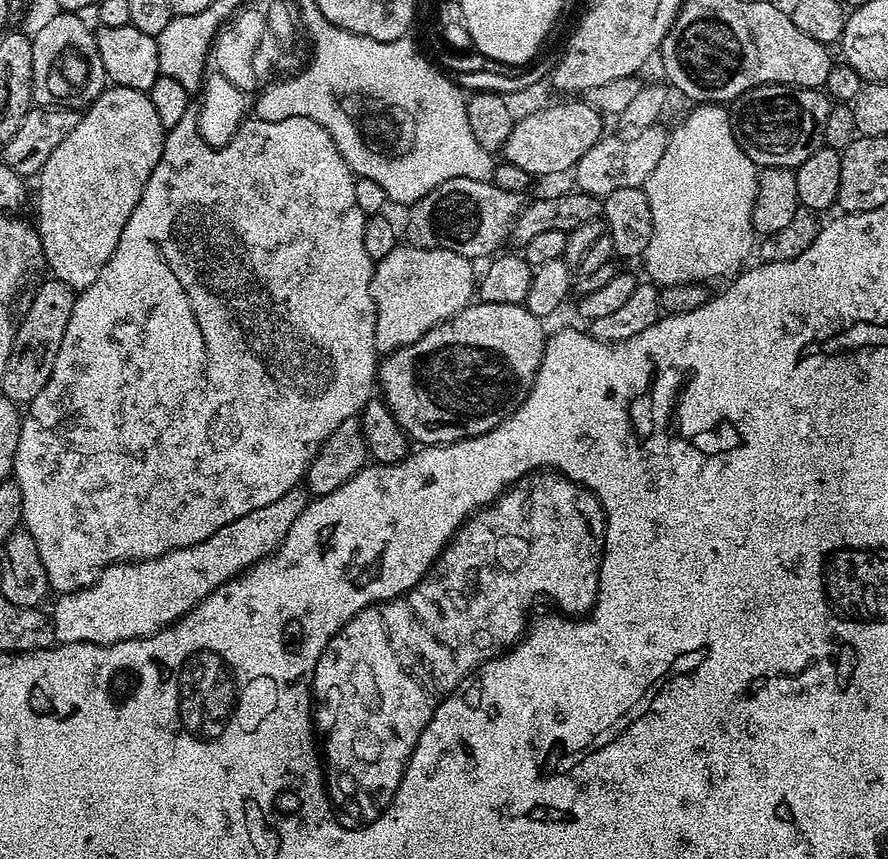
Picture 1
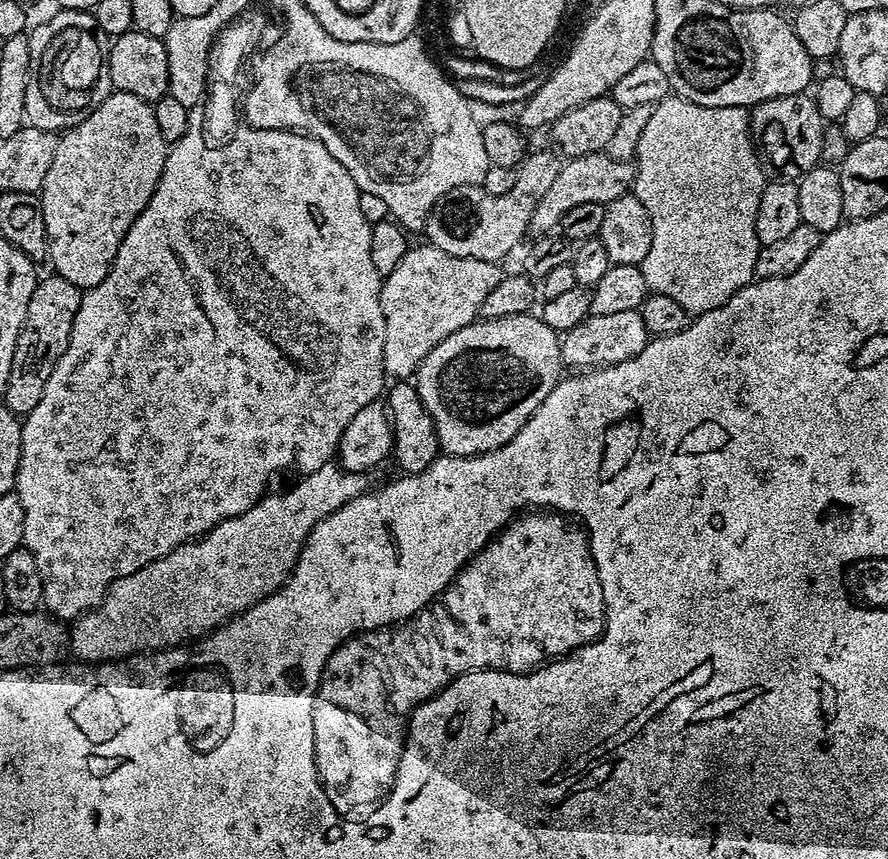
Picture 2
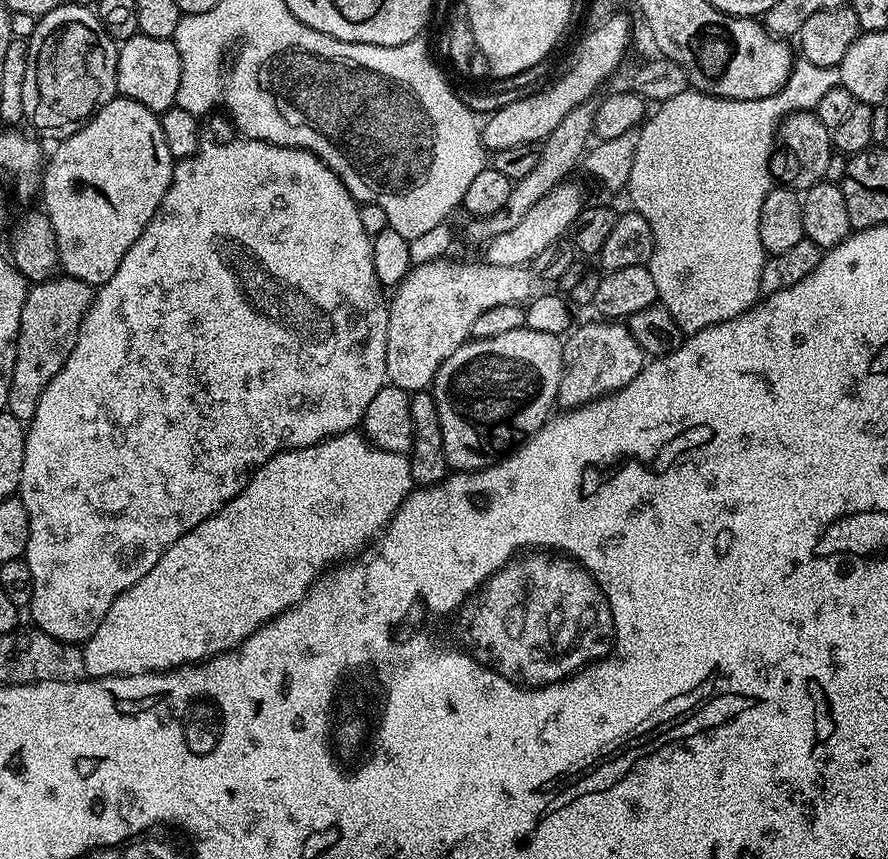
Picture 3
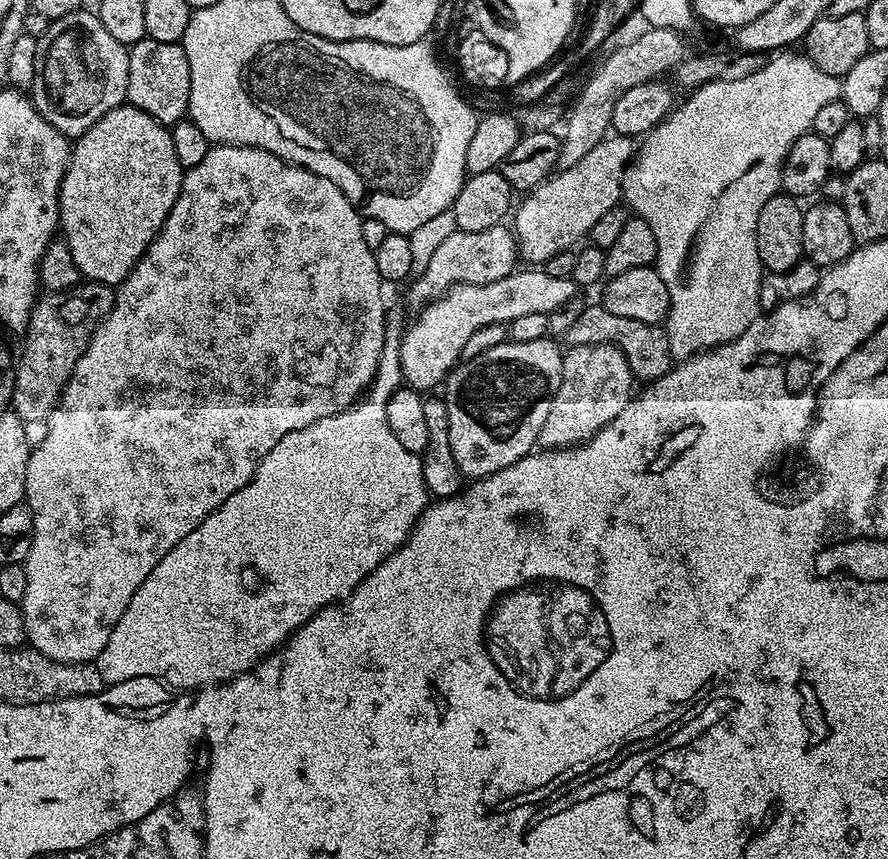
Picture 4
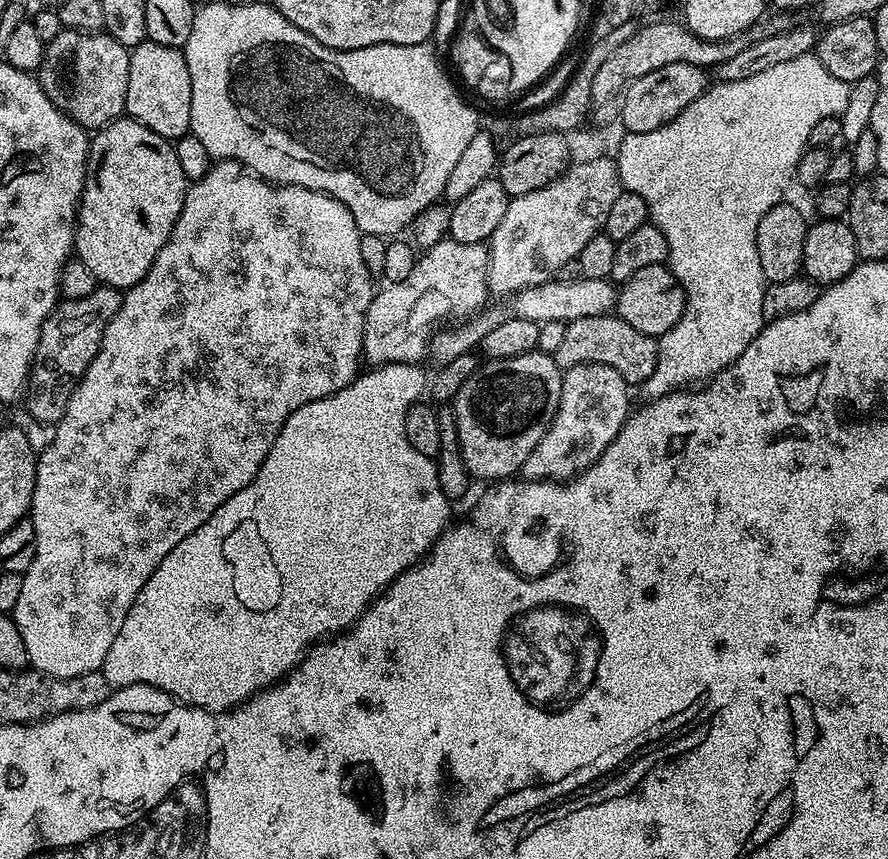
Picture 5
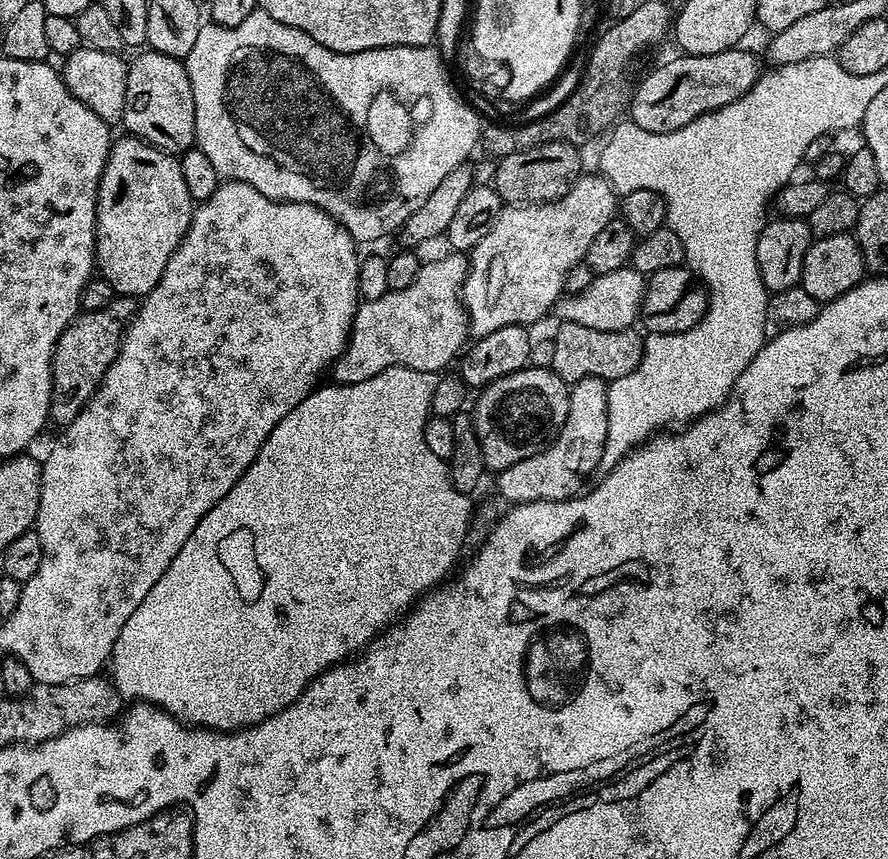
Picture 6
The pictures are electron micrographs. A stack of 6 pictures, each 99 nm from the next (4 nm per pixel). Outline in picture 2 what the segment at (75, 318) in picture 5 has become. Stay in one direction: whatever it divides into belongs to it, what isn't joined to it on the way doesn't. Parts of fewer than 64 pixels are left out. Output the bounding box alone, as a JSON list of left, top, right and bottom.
[2,274,82,416]

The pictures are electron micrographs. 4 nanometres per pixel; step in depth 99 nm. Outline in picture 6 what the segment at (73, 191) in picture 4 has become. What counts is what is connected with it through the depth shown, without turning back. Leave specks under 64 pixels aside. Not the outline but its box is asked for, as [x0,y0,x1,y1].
[95,134,194,298]

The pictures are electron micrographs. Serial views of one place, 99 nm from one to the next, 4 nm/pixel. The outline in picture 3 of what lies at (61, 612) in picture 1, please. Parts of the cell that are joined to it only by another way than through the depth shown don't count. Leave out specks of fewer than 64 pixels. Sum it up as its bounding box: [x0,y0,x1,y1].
[82,430,413,678]

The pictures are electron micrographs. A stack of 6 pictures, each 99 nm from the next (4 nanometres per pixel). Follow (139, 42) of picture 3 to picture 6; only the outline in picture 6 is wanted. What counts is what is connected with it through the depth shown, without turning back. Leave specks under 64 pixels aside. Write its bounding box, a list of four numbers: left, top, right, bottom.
[123,50,196,154]

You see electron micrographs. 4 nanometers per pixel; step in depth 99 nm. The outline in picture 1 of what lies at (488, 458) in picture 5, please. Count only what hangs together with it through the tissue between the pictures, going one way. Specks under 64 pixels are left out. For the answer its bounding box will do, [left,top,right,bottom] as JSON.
[378,302,546,446]

